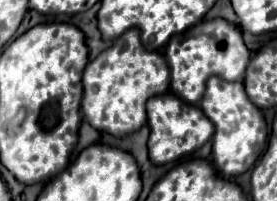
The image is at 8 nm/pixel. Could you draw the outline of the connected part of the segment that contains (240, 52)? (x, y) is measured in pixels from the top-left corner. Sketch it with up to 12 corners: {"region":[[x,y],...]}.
{"region":[[203,20],[163,52],[171,94],[197,106],[211,76],[241,82],[243,34]]}

